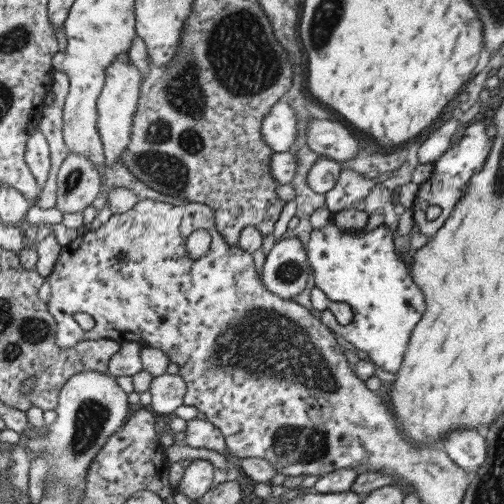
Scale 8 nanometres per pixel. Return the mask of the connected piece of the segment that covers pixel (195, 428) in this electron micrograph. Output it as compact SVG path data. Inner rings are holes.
M198 416L186 422L186 442L191 448L206 448L230 457L222 432L210 421Z

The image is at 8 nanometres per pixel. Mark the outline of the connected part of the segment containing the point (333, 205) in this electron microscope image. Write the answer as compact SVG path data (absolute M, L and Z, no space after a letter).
M341 169L334 188L325 194L325 206L332 214L348 207L359 208L355 205L366 200L376 184L375 176L363 176L354 170Z

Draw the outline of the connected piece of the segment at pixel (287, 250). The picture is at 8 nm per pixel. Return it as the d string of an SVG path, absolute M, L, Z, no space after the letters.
M292 237L274 244L266 256L260 279L272 293L293 300L306 290L310 270L304 243L298 237Z

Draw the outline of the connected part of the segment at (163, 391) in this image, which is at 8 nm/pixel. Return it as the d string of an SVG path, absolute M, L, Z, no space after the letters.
M167 373L154 377L149 389L154 412L160 415L174 413L178 406L184 404L186 389L186 382L179 375Z

